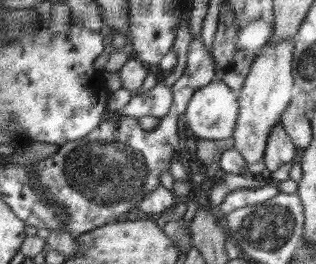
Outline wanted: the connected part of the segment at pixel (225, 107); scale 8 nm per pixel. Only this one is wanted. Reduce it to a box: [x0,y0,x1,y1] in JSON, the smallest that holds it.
[184,81,239,140]

